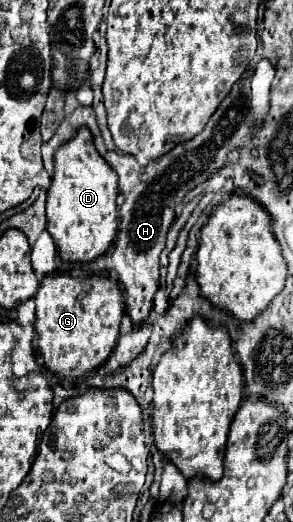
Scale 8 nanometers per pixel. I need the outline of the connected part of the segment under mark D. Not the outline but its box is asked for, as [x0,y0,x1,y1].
[46,128,118,262]

